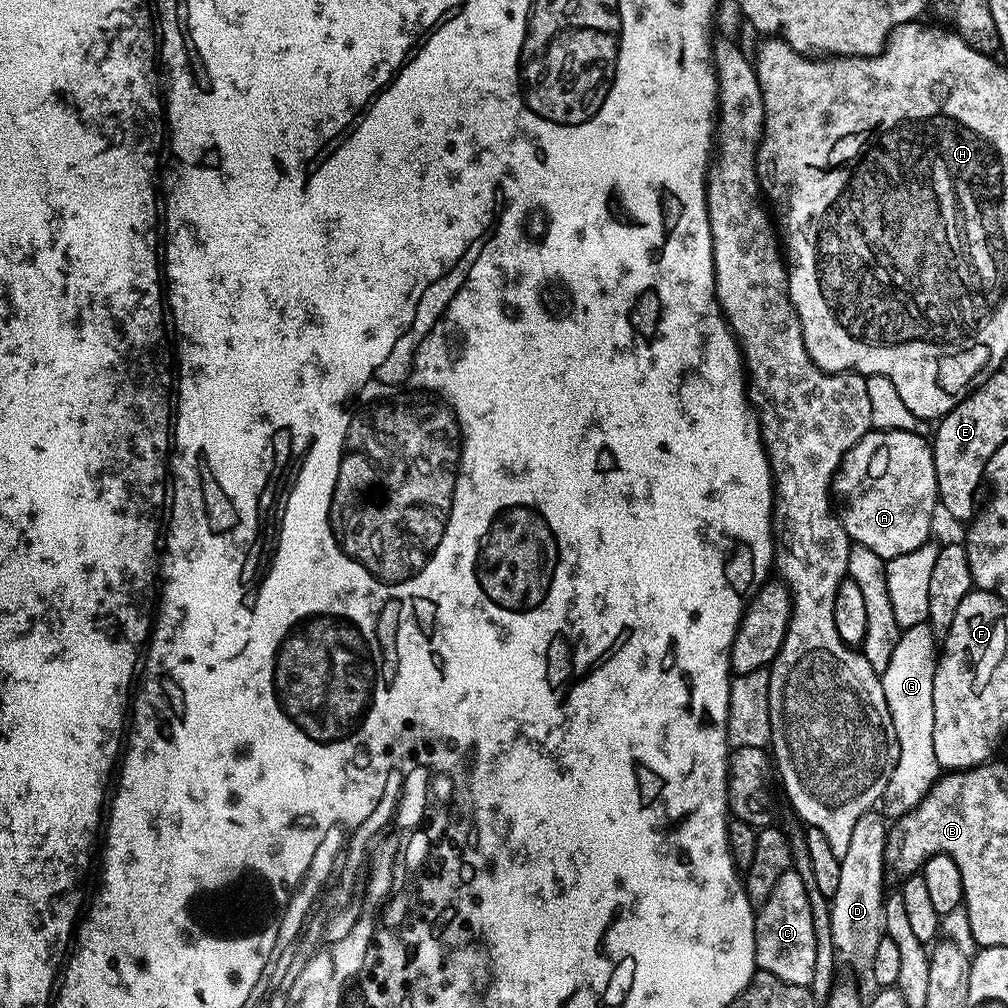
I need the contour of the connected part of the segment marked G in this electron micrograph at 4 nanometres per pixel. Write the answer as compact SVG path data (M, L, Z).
M926 622L910 626L901 631L894 654L890 654L890 664L880 677L898 742L896 765L882 797L882 812L888 818L905 816L911 808L916 808L938 779L934 754L934 674L937 659L938 637L932 633L932 627Z

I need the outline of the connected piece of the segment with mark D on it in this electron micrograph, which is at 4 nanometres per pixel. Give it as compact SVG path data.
M879 811L862 814L858 822L854 822L846 854L840 857L838 890L830 897L826 925L828 924L829 930L832 931L832 944L836 947L841 962L849 964L852 968L867 969L871 965L874 950L878 950L878 942L882 935L888 829L889 825Z

